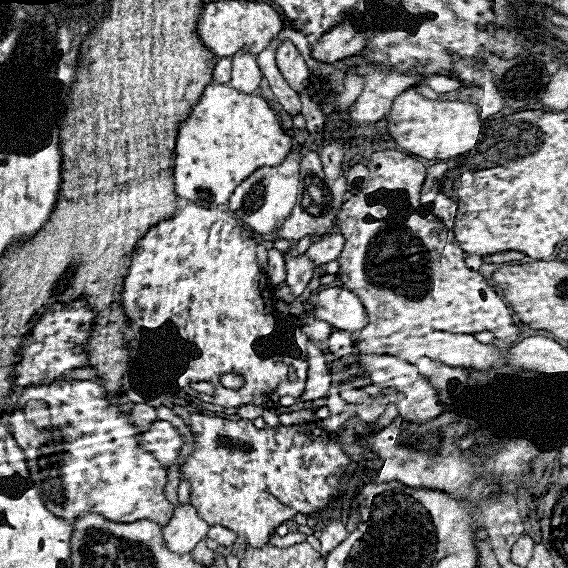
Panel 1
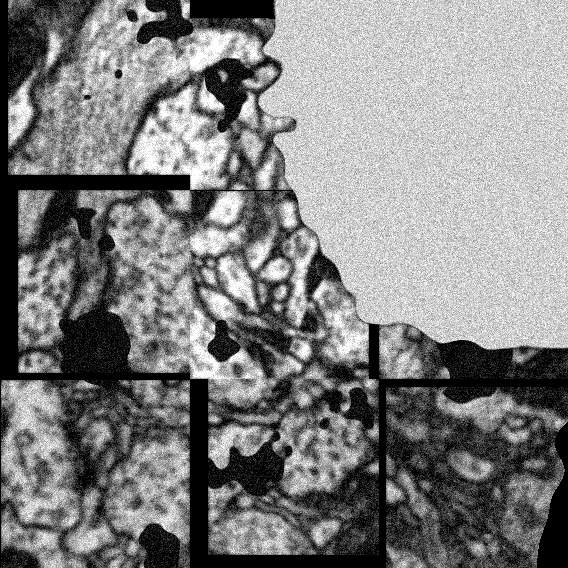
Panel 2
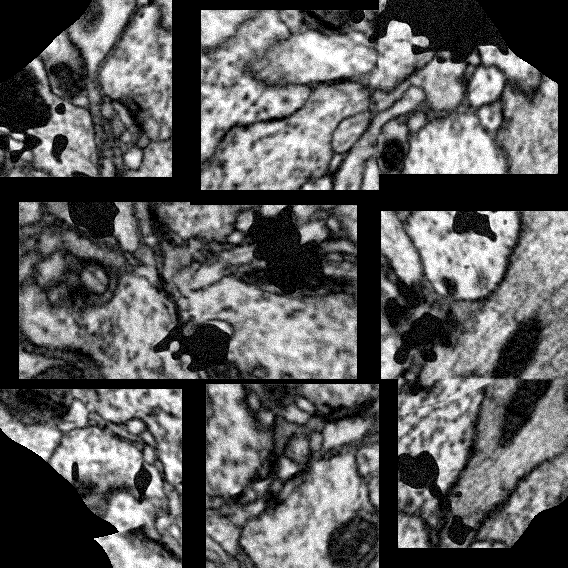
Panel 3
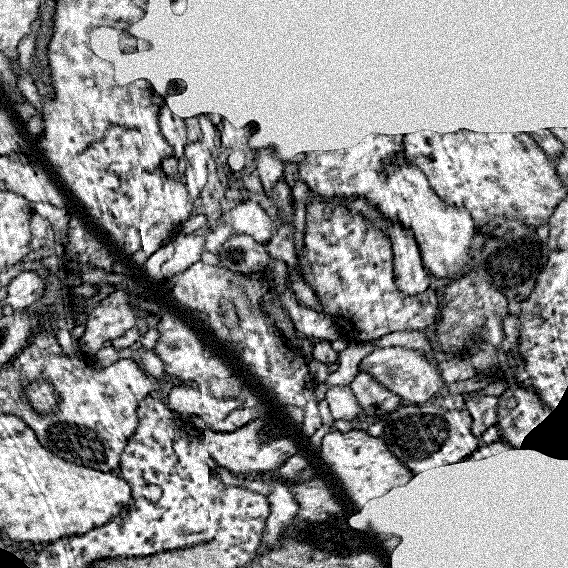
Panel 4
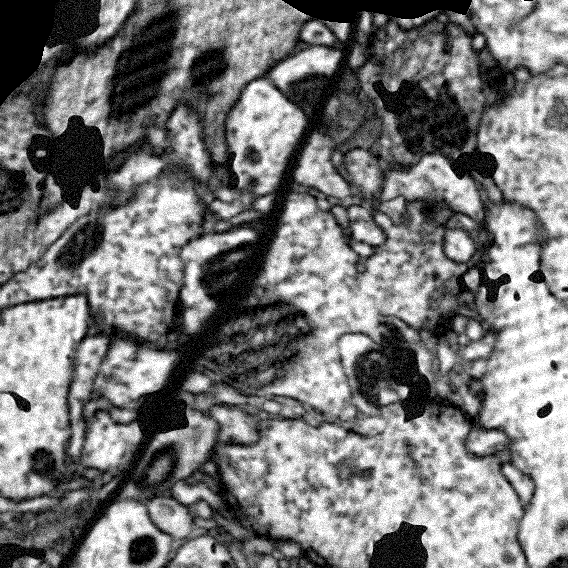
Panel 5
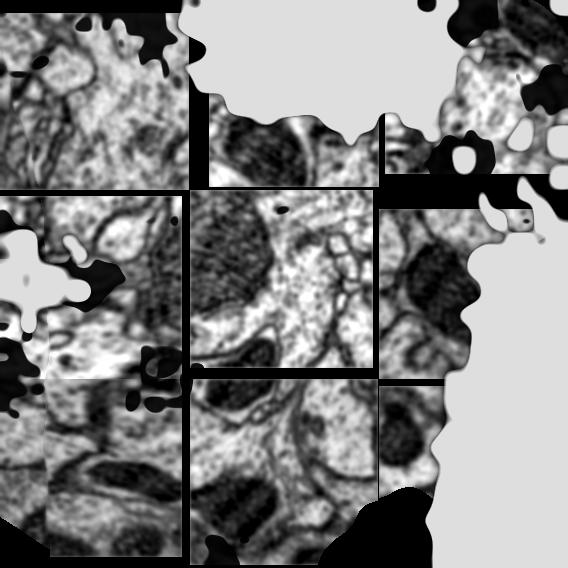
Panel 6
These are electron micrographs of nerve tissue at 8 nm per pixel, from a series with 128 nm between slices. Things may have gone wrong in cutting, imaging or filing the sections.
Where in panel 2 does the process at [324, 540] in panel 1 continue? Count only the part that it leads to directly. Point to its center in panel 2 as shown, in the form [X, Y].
[323, 530]

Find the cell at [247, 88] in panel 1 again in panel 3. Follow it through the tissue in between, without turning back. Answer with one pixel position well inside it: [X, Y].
[487, 85]

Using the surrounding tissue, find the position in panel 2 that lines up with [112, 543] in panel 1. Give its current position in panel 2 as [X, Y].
[17, 545]

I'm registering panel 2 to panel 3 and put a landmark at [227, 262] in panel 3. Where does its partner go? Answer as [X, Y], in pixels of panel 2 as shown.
[266, 328]

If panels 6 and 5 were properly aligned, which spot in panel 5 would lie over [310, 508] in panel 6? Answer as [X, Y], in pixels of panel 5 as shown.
[191, 106]

